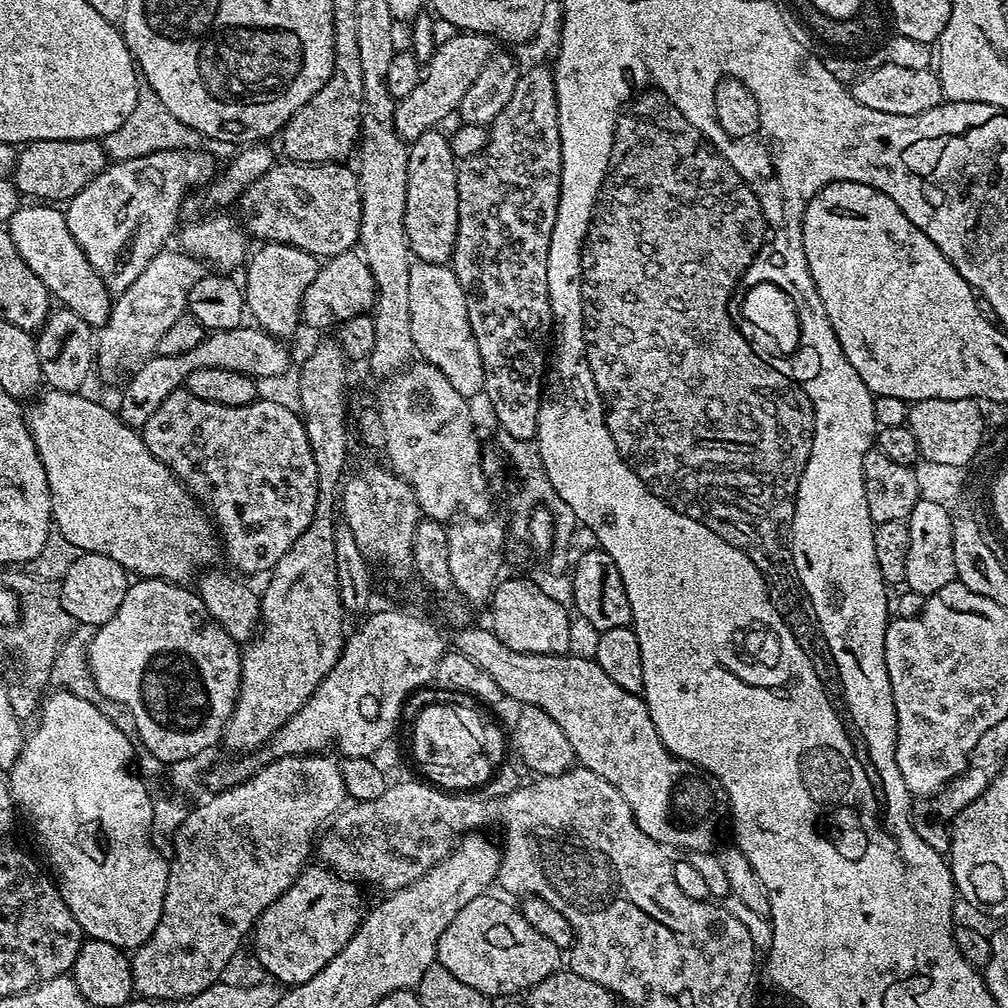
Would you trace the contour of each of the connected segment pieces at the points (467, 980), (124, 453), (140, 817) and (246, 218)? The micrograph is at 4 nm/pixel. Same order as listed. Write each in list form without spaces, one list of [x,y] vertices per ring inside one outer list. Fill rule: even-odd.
[[[492,895],[474,898],[474,902],[466,902],[466,906],[454,914],[454,922],[450,922],[450,926],[442,930],[442,938],[438,938],[436,959],[458,982],[474,986],[482,995],[512,998],[527,993],[529,988],[542,982],[542,978],[561,971],[562,949],[542,938],[542,934],[526,922],[515,903],[507,904]]]
[[[48,388],[47,390],[41,391],[39,395],[35,397],[31,401],[32,409],[29,407],[26,412],[26,419],[28,422],[28,429],[30,430],[30,434],[34,438],[34,446],[38,450],[38,458],[42,458],[42,466],[46,470],[46,482],[50,486],[50,498],[52,499],[52,523],[54,525],[55,531],[57,533],[61,532],[64,535],[64,540],[68,544],[73,544],[76,547],[76,550],[80,552],[97,552],[98,554],[106,554],[106,558],[114,558],[114,562],[118,562],[118,566],[122,566],[125,572],[131,574],[136,578],[147,578],[149,580],[171,580],[173,582],[188,582],[193,579],[194,574],[199,573],[201,570],[207,570],[213,565],[217,563],[216,559],[221,559],[222,556],[222,545],[220,543],[220,537],[216,530],[216,525],[209,513],[206,511],[203,504],[200,504],[198,501],[194,499],[191,492],[185,488],[184,483],[180,481],[179,478],[176,477],[173,472],[167,468],[166,465],[163,464],[158,458],[154,458],[154,454],[150,454],[150,450],[146,446],[146,442],[144,441],[143,435],[137,429],[131,428],[130,426],[126,426],[119,418],[119,415],[115,411],[112,412],[107,408],[104,404],[95,404],[92,400],[87,400],[84,397],[84,394],[80,392],[63,392],[62,390],[54,390],[53,388]]]
[[[52,690],[43,700],[40,721],[33,732],[31,729],[20,757],[10,769],[8,786],[12,789],[13,801],[23,815],[24,812],[28,815],[52,863],[51,871],[58,881],[62,898],[66,906],[70,906],[70,914],[74,914],[81,933],[94,940],[110,942],[110,946],[135,950],[154,934],[154,926],[158,926],[158,918],[162,918],[169,861],[165,857],[163,860],[159,850],[148,841],[152,832],[154,796],[136,777],[134,756],[132,760],[133,737],[110,722],[98,706],[72,692]]]
[[[293,162],[273,163],[272,169],[258,182],[250,182],[250,186],[239,196],[238,219],[246,229],[249,237],[270,244],[289,244],[298,246],[298,250],[306,250],[311,256],[327,258],[343,252],[351,252],[357,247],[362,222],[362,194],[360,178],[355,171],[347,168],[344,162],[302,164]]]

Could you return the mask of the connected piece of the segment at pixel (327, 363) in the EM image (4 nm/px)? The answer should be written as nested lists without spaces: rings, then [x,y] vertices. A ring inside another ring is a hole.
[[[328,340],[318,345],[314,352],[303,362],[300,374],[298,376],[298,398],[300,400],[300,414],[304,422],[304,429],[307,430],[307,438],[310,442],[311,452],[315,456],[315,466],[318,467],[318,498],[316,499],[316,517],[310,522],[310,526],[300,536],[298,542],[294,542],[294,546],[290,546],[290,550],[286,550],[286,554],[282,554],[282,558],[278,558],[272,581],[265,586],[264,592],[260,596],[261,609],[268,610],[275,600],[284,600],[284,616],[268,616],[265,615],[262,620],[262,634],[257,635],[243,649],[240,658],[240,697],[236,699],[236,705],[232,711],[232,716],[228,720],[228,725],[224,728],[223,747],[228,747],[232,754],[252,754],[255,748],[263,749],[268,741],[276,735],[277,730],[290,719],[294,714],[298,714],[298,710],[302,710],[302,706],[310,698],[310,694],[314,694],[314,690],[318,690],[318,686],[322,682],[322,678],[326,678],[326,674],[330,674],[330,670],[334,666],[334,662],[338,662],[340,651],[344,649],[344,641],[346,639],[346,627],[344,628],[344,618],[346,611],[339,598],[339,580],[336,577],[335,570],[335,548],[332,545],[332,527],[334,525],[334,517],[332,518],[332,508],[336,509],[343,503],[344,499],[344,481],[346,479],[346,471],[344,468],[348,460],[348,426],[346,424],[346,384],[348,382],[348,363],[347,357],[344,355],[343,348],[337,341]]]

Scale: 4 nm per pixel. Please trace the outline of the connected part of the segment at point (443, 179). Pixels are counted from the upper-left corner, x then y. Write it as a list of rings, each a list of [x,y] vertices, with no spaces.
[[[440,130],[423,132],[408,144],[408,185],[404,229],[408,247],[417,261],[448,264],[456,245],[458,230],[458,161],[452,152],[452,142]]]

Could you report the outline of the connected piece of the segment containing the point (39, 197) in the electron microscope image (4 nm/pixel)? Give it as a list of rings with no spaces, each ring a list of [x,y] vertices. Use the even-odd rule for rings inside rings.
[[[39,140],[38,142],[30,142],[29,144],[23,145],[17,151],[16,154],[16,169],[12,172],[10,177],[13,184],[16,185],[17,192],[20,193],[21,197],[28,198],[28,196],[33,196],[31,198],[33,201],[36,202],[67,202],[72,200],[76,195],[81,192],[82,189],[87,186],[90,182],[94,182],[94,178],[99,172],[104,171],[106,167],[106,153],[104,150],[104,145],[101,143],[100,140]]]

